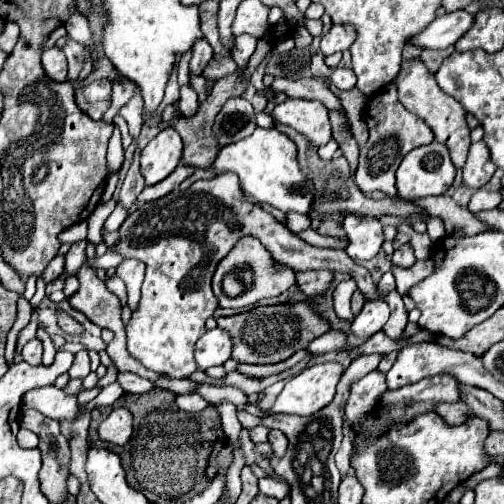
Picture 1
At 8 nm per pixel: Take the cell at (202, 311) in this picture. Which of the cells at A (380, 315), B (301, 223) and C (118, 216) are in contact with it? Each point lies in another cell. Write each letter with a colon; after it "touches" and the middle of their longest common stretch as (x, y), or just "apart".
A: touches (374, 299)
B: touches (290, 229)
C: touches (123, 222)

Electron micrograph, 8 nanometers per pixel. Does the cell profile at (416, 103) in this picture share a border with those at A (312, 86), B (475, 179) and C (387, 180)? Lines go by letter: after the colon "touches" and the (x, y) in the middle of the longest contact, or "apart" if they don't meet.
A: apart
B: touches (467, 156)
C: touches (412, 112)

